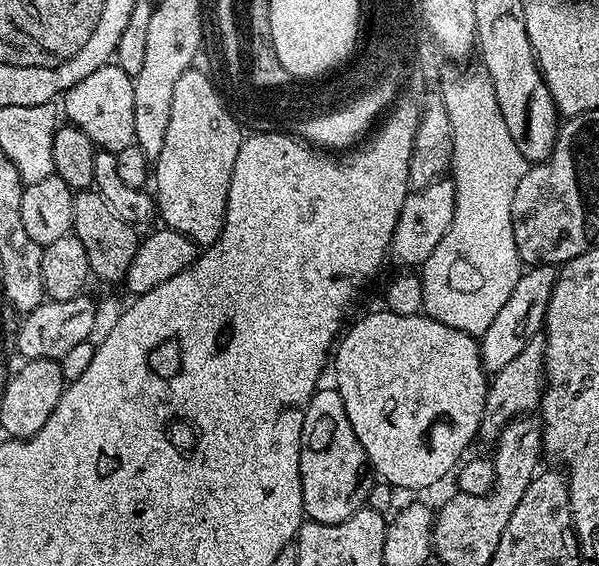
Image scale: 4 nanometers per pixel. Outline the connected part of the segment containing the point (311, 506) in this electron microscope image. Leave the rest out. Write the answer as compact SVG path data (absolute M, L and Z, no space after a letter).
M318 387L305 411L299 470L305 516L320 524L338 524L351 518L351 514L362 507L362 493L360 496L353 491L357 488L361 467L365 468L367 461L355 430L351 430L351 418L347 418L343 398L336 387L325 387Z

